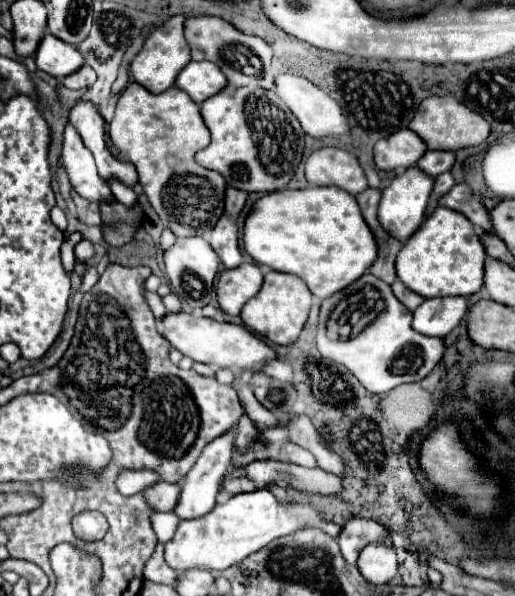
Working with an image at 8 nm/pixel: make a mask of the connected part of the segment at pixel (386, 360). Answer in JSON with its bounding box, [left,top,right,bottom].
[316,272,444,394]

